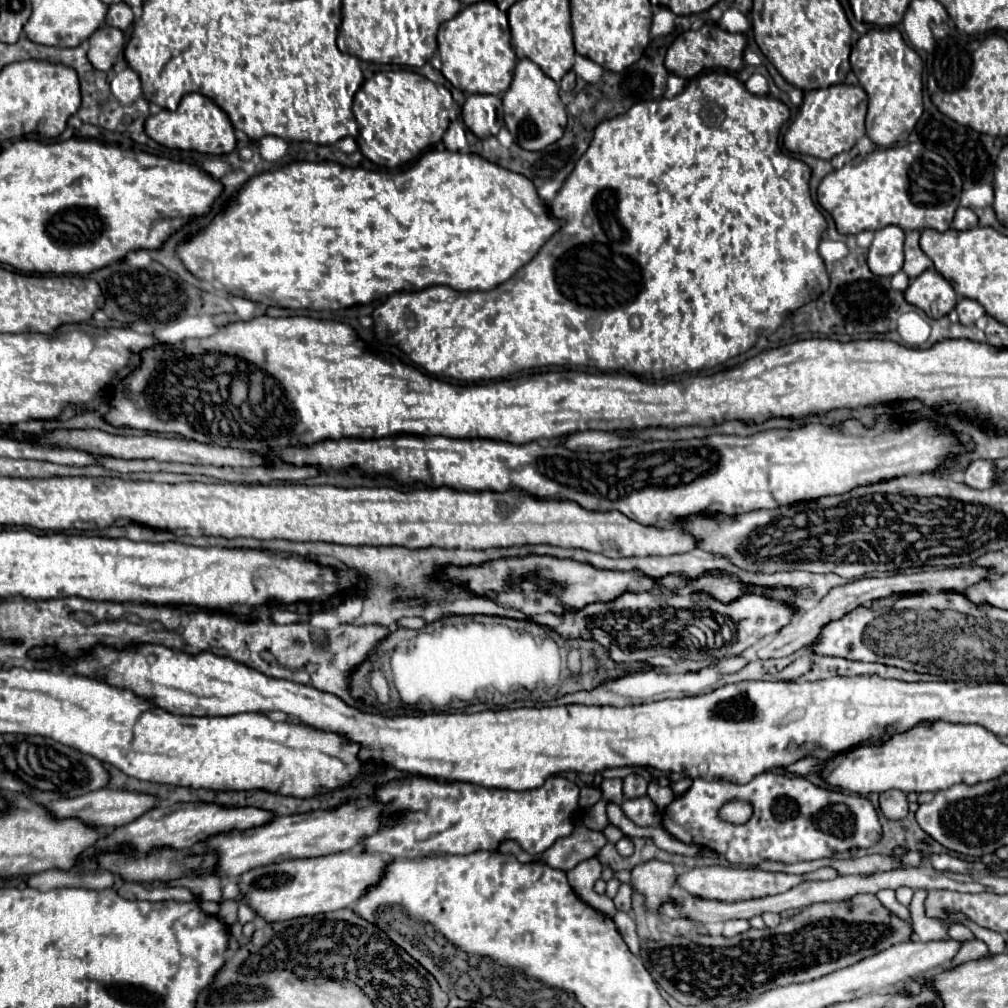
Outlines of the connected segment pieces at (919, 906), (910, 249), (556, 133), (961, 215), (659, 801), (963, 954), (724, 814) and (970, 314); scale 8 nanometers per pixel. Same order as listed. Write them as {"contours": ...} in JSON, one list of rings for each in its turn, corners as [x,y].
{"contours":[[[[916,889],[914,899],[910,903],[910,917],[912,917],[912,929],[914,929],[914,939],[918,941],[940,941],[948,939],[946,929],[948,925],[938,921],[938,919],[928,919],[924,915],[924,899],[926,899],[926,889]]],[[[910,231],[906,233],[906,245],[904,245],[904,273],[914,279],[918,277],[920,273],[924,273],[926,269],[932,267],[932,261],[922,253],[920,245],[918,245],[918,239],[920,239],[920,233],[918,231]]],[[[520,59],[514,71],[510,89],[502,97],[504,101],[504,123],[516,143],[528,151],[542,151],[564,135],[566,129],[566,107],[560,101],[558,85],[542,73],[542,69],[530,59]]],[[[958,207],[952,227],[962,231],[962,229],[972,229],[972,227],[976,227],[976,225],[978,225],[978,217],[976,217],[976,213],[974,213],[972,209],[968,209],[968,207]]],[[[650,783],[650,785],[648,785],[648,797],[656,803],[656,807],[658,807],[660,813],[662,813],[662,811],[672,803],[672,799],[674,799],[672,791],[670,791],[668,787],[660,787],[658,783]]],[[[974,939],[974,941],[964,941],[964,943],[962,943],[962,949],[958,951],[958,955],[952,959],[952,963],[950,963],[948,967],[960,965],[960,963],[972,961],[972,959],[988,957],[988,955],[990,955],[990,953],[988,953],[988,947],[986,947],[982,941],[978,941],[978,939]]],[[[740,801],[726,803],[720,809],[720,817],[730,823],[746,823],[750,819],[750,815],[752,815],[752,807],[748,803],[740,803]]],[[[960,299],[956,305],[956,313],[962,325],[974,325],[982,315],[986,315],[984,307],[974,299]]]]}

